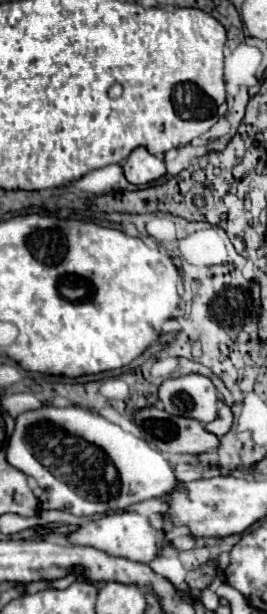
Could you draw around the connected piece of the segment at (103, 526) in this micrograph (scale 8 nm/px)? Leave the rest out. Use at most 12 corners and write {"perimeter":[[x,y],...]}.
{"perimeter":[[140,514],[104,516],[68,534],[76,546],[150,562],[162,532]]}

